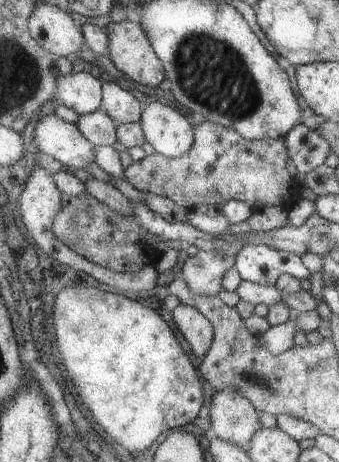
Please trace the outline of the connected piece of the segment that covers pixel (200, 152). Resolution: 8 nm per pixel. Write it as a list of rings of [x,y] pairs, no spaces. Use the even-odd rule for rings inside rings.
[[[207,120],[193,125],[192,128],[194,139],[187,153],[179,157],[168,158],[154,152],[128,165],[123,171],[124,179],[135,189],[167,197],[175,205],[186,210],[195,205],[225,205],[229,200],[243,201],[249,207],[258,207],[258,209],[270,205],[282,207],[286,201],[291,201],[295,193],[295,183],[285,168],[288,153],[283,138],[248,140],[232,129],[221,127]]]

